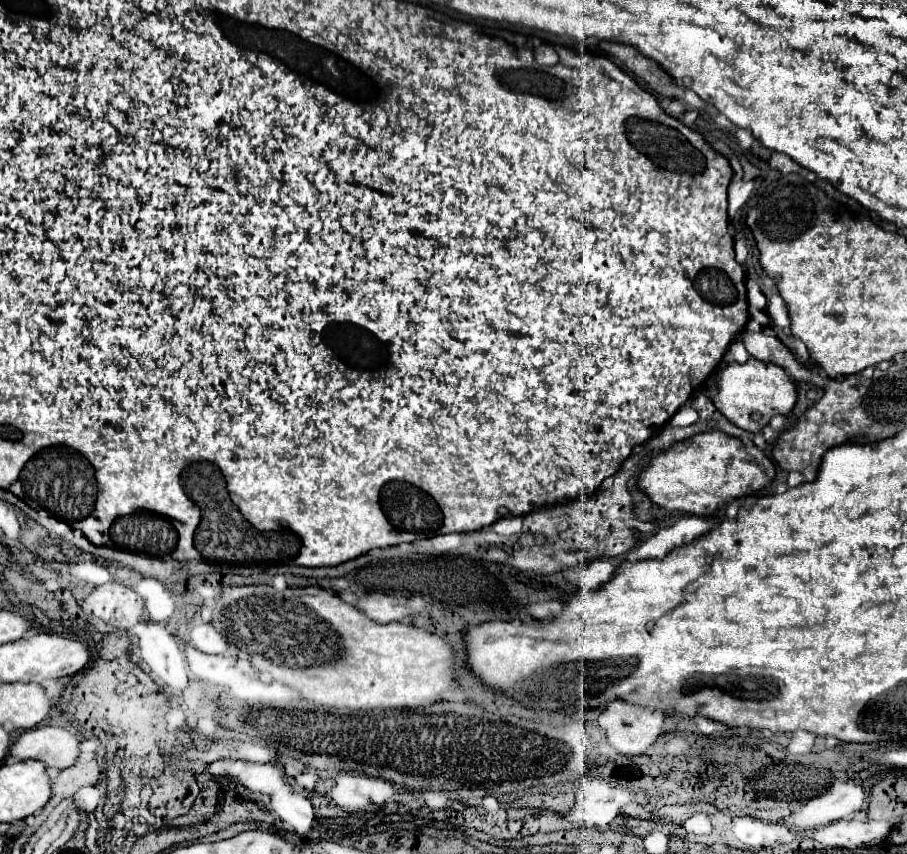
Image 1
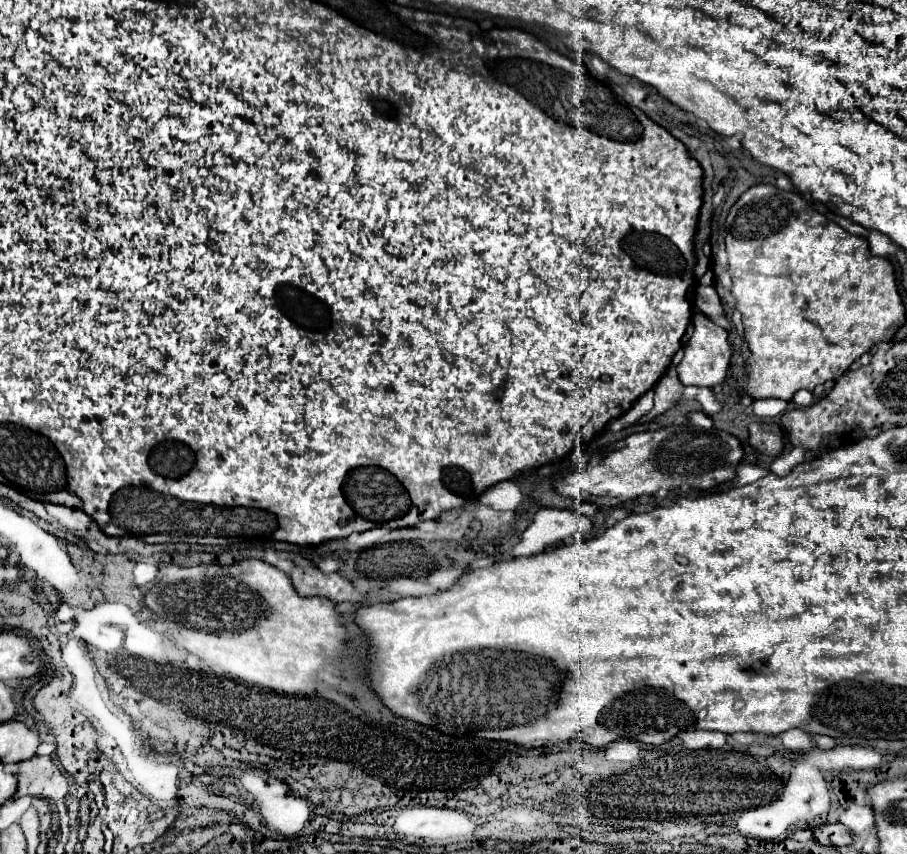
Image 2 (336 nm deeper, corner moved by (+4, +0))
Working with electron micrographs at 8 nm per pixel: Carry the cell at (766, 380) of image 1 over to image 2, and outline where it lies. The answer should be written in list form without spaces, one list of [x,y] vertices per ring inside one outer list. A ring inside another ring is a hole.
[[[696,313],[692,317],[694,323],[694,331],[688,339],[688,345],[684,347],[684,355],[676,367],[678,371],[678,379],[684,385],[700,385],[700,387],[714,387],[718,383],[724,381],[726,371],[728,371],[728,363],[730,363],[730,353],[732,353],[732,345],[728,343],[728,333],[712,323],[704,313]]]

